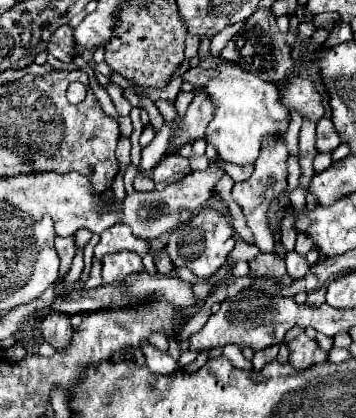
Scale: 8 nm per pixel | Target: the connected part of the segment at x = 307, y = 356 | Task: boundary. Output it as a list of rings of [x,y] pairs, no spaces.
[[[304,333],[298,335],[296,339],[288,341],[288,351],[290,351],[290,365],[294,369],[308,369],[316,363],[324,363],[328,359],[328,353],[318,347],[316,341],[306,337]]]

